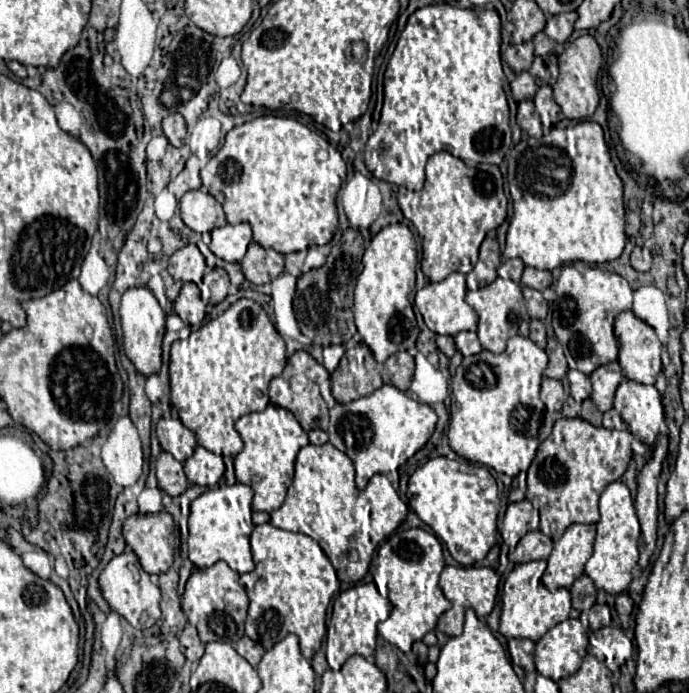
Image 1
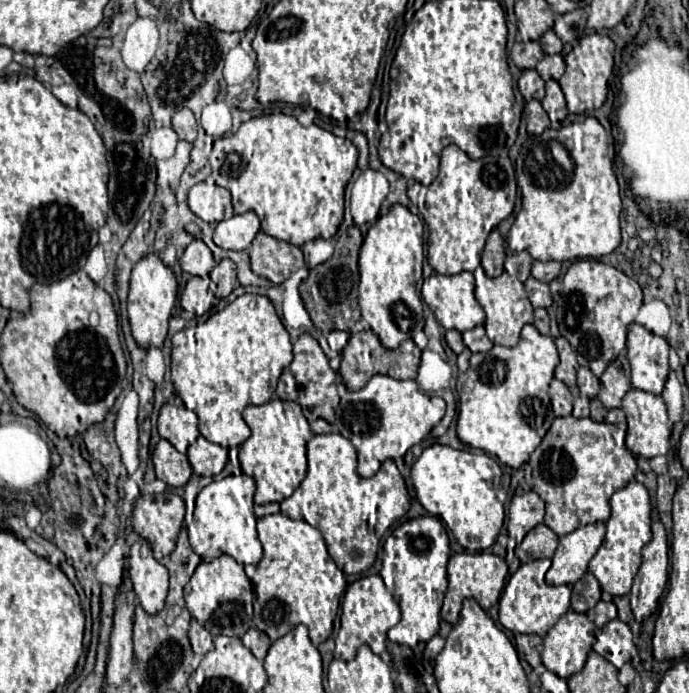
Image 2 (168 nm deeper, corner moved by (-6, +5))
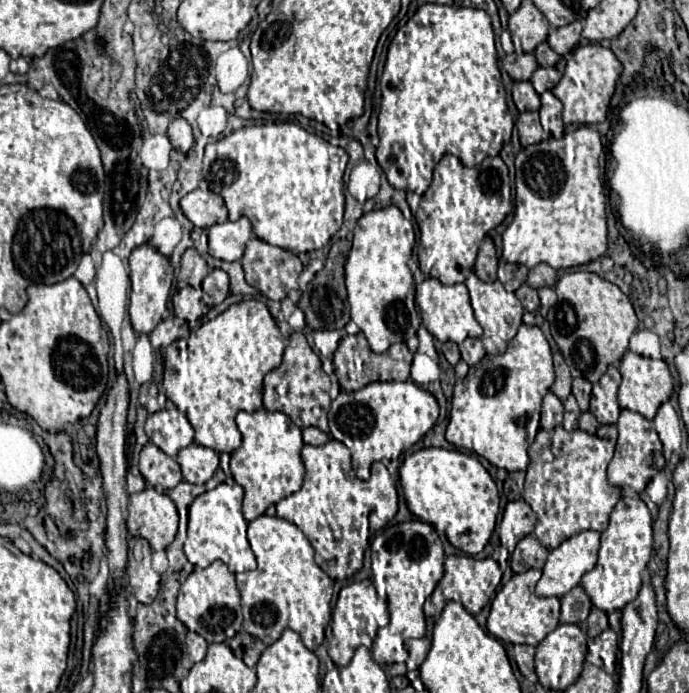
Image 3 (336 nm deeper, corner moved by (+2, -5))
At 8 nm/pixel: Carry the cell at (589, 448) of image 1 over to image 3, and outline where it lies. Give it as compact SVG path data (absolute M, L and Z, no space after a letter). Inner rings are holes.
M555 427L537 433L529 447L531 463L527 467L523 499L537 515L533 533L543 547L555 549L565 539L587 529L599 533L607 529L609 513L621 499L621 489L607 481L607 465L614 456L615 446L615 442L599 439L581 429L565 431L563 427Z

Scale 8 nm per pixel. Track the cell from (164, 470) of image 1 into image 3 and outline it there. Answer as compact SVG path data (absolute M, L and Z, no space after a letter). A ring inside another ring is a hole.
M147 443L141 449L139 455L139 471L145 477L145 481L151 487L157 487L161 491L167 491L171 487L175 487L183 477L181 477L181 467L179 463L165 455L159 447L155 447L153 443Z

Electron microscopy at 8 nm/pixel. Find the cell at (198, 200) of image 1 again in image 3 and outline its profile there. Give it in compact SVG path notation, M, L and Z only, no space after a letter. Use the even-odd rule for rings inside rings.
M205 180L200 182L195 191L187 193L181 199L181 209L185 217L195 227L201 227L201 229L227 221L227 207L225 207L223 197L213 193Z

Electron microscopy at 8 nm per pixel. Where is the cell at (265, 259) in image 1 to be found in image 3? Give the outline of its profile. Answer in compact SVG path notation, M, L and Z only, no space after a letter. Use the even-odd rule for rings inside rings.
M251 237L247 247L245 247L245 255L243 255L241 263L243 263L247 283L257 287L265 297L269 297L273 301L281 301L281 299L287 297L289 291L299 289L297 279L299 279L299 273L303 271L303 263L295 253L291 253L287 249L273 247L273 245L265 243L265 241L257 239L257 237Z

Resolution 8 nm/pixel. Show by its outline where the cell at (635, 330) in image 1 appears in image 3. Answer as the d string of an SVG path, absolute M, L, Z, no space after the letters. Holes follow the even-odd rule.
M627 351L619 365L619 371L621 371L621 385L619 385L619 395L617 395L619 407L637 411L647 419L653 419L657 409L665 401L669 401L669 397L673 393L673 377L669 373L667 363L663 359L647 359L647 357Z

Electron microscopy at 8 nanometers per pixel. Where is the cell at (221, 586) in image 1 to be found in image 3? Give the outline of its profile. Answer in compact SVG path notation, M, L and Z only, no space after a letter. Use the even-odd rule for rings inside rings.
M213 561L207 569L197 567L181 585L177 597L177 617L189 631L203 635L209 643L229 641L241 629L241 599L235 585L235 575L223 561Z

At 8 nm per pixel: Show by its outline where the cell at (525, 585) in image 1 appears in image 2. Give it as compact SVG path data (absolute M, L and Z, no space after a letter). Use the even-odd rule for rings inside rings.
M537 559L523 563L505 585L499 603L499 621L511 633L535 633L543 637L557 623L557 619L569 611L571 589L567 585L559 585L559 587L547 585L545 573L549 567L551 567L551 559Z

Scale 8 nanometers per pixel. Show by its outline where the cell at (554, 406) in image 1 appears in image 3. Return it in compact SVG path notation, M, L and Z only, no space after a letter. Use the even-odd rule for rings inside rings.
M549 391L543 397L543 409L541 409L541 429L551 431L553 427L561 425L563 421L563 403Z

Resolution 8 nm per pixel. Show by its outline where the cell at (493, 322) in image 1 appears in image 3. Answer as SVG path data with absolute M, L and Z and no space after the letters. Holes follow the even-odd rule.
M471 273L465 281L469 295L471 295L471 305L475 311L475 319L479 321L479 325L483 327L483 335L481 335L481 343L485 347L485 351L489 355L499 355L507 349L507 343L515 337L519 325L521 325L521 317L523 317L523 305L519 303L519 299L511 293L507 293L503 289L503 285L499 281L493 283L485 283L481 281L475 273Z

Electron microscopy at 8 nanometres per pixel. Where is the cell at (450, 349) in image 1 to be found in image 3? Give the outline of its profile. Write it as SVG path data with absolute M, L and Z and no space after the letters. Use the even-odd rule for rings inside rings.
M447 341L447 343L443 343L441 351L443 351L445 359L447 359L451 365L457 365L457 361L461 359L461 357L459 357L459 349L457 349L457 345L455 345L453 341Z

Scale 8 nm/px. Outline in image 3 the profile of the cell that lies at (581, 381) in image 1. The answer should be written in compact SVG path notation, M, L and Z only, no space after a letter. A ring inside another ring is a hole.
M573 379L573 395L579 403L581 411L589 409L589 399L591 399L591 383L587 379Z

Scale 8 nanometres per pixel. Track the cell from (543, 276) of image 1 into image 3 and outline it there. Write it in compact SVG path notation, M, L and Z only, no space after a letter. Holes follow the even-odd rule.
M539 263L537 267L533 267L529 271L529 277L527 277L527 285L533 287L533 289L539 289L539 287L553 287L557 283L557 271L553 267L549 267L547 263Z

